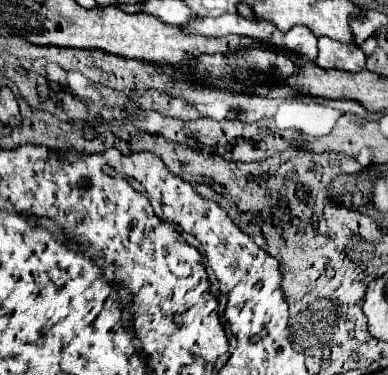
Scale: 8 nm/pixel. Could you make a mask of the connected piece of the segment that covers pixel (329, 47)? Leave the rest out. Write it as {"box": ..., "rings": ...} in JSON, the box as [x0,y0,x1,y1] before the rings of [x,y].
{"box":[317,38,365,72],"rings":[[[319,38],[319,56],[317,66],[321,68],[339,68],[347,72],[361,72],[365,68],[365,54],[355,44],[345,44],[339,40]]]}

